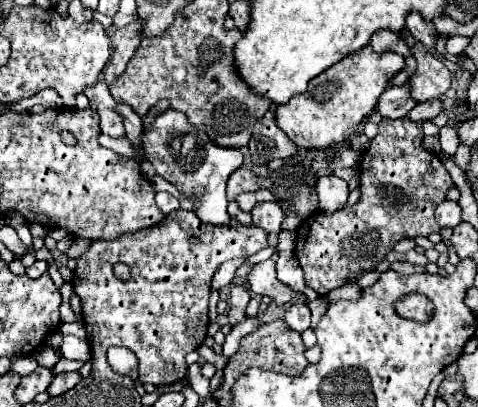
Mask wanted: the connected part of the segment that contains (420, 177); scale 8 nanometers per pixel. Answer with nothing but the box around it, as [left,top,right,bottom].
[294,117,454,295]

